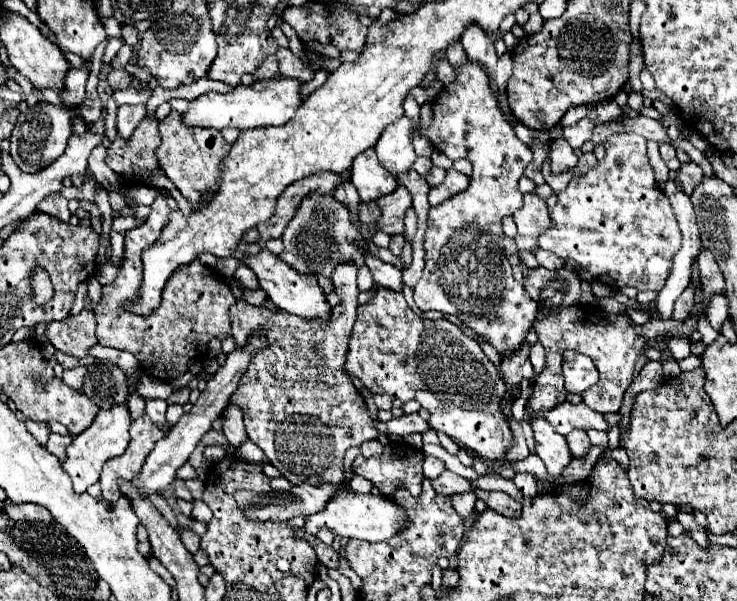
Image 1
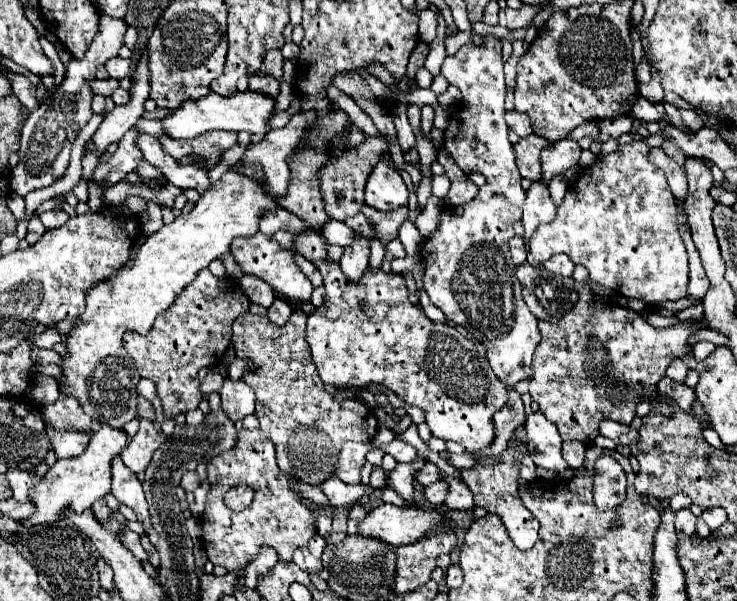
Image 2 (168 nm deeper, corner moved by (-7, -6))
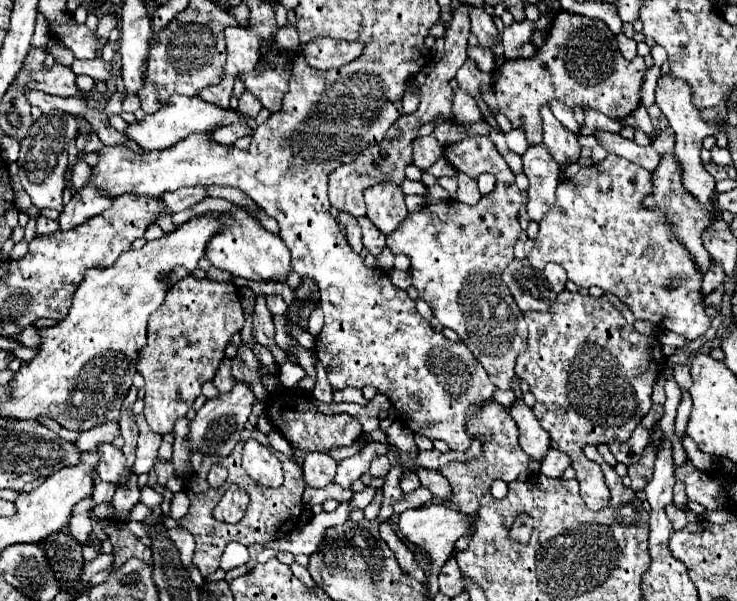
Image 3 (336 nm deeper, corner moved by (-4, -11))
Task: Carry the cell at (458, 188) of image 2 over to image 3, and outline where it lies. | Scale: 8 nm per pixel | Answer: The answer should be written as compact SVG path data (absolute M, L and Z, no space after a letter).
M458 172L458 192L456 192L456 200L458 202L464 202L464 204L478 204L478 200L482 198L482 194L478 192L478 184L474 178L466 176L464 172Z

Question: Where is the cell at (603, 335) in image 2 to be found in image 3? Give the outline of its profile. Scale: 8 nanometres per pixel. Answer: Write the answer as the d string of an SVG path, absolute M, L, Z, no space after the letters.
M564 290L558 294L548 312L526 312L524 320L528 324L528 350L516 358L516 376L526 380L536 398L532 412L550 434L550 446L564 452L572 460L572 468L576 470L576 478L580 482L582 500L590 508L600 510L608 506L608 488L602 480L600 468L590 464L590 460L584 456L584 446L610 444L612 440L624 442L630 438L632 430L642 422L652 406L652 386L666 364L662 346L656 336L636 332L634 326L628 324L604 296L580 296Z

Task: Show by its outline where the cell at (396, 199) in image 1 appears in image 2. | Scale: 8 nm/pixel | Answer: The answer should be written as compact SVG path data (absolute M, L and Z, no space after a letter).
M361 207L361 211L375 223L375 231L377 231L377 237L383 241L383 245L387 245L389 241L397 239L397 233L399 233L399 227L401 223L407 219L407 213L409 213L409 207L397 207L393 211L379 211L375 207Z

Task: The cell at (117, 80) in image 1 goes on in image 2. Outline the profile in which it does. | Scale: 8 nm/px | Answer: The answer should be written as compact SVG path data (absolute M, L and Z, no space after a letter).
M105 79L105 81L95 81L93 83L93 87L95 87L95 93L99 93L99 95L113 95L113 91L119 87L121 83L117 81L117 79Z

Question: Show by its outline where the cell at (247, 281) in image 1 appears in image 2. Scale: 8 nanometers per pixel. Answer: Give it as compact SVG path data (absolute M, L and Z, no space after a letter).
M243 275L239 283L241 283L243 293L247 295L247 299L251 303L257 303L257 305L263 305L263 307L271 307L271 303L275 301L275 293L259 277L255 277L255 275Z

